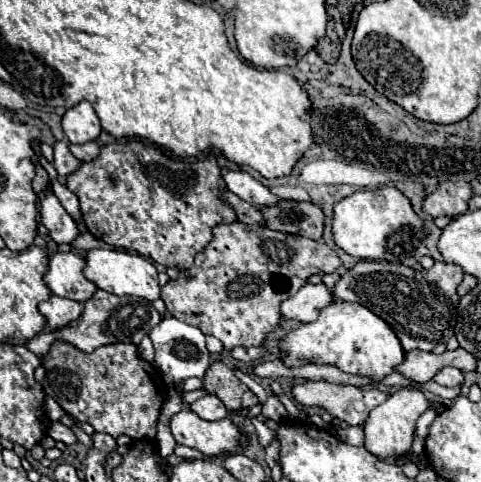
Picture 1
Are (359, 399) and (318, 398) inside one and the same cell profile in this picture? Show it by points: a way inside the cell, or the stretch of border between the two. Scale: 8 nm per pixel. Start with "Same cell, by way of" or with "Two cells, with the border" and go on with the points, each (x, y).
Same cell, by way of (339, 399)

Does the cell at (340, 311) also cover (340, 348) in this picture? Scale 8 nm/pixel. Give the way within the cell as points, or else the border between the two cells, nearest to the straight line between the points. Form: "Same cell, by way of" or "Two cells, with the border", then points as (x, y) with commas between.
Same cell, by way of (346, 335)

